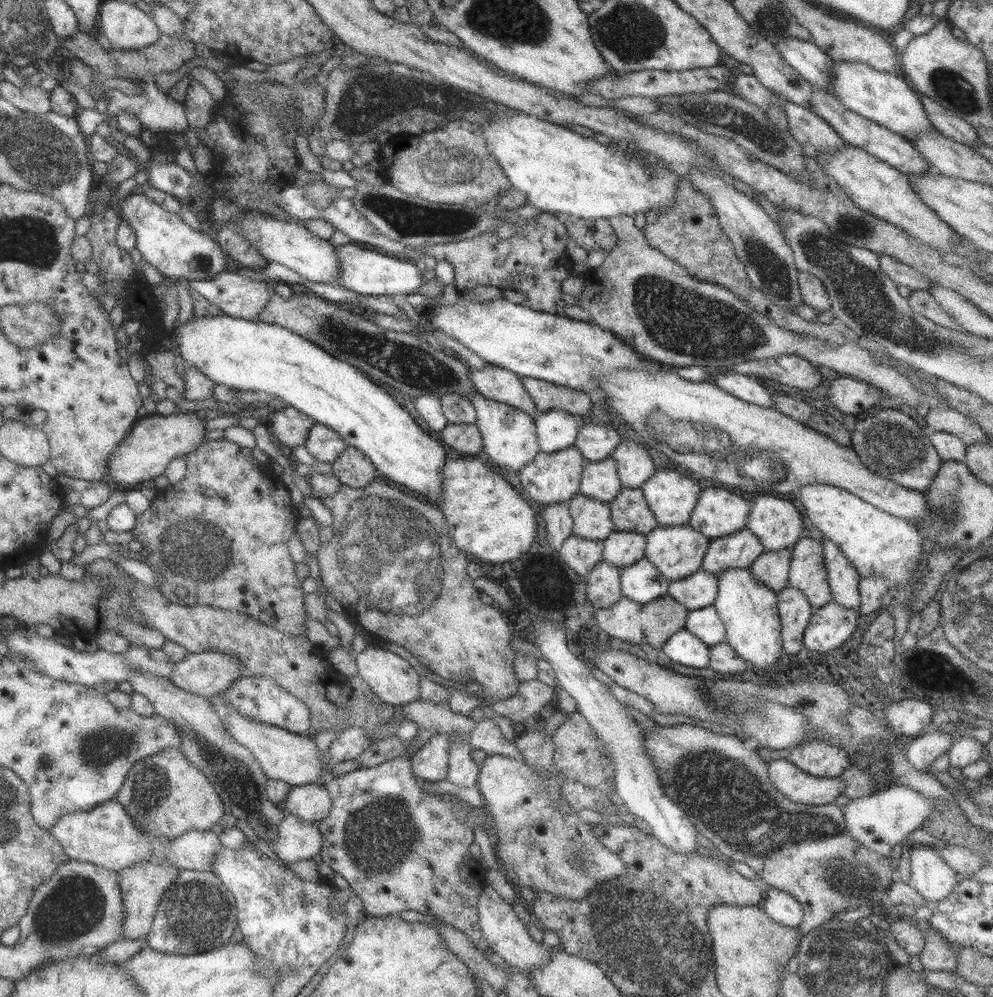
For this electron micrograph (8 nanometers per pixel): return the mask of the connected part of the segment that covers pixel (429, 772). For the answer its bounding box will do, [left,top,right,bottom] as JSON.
[410,733,450,782]

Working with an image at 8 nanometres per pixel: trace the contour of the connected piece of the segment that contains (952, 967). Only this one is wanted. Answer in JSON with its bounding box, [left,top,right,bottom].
[918,921,956,972]

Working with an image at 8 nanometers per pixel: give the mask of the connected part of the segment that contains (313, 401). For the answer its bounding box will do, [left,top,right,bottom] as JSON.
[172,313,447,504]

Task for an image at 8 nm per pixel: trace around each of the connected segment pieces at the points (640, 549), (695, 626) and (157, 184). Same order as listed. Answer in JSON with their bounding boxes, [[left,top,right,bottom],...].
[[603,531,647,568],[686,605,726,647],[148,161,194,197]]

